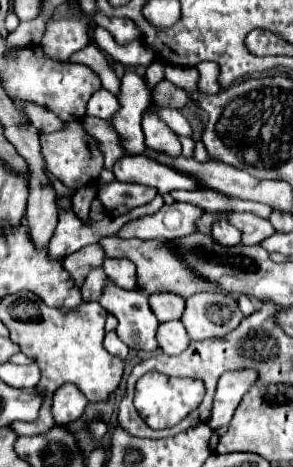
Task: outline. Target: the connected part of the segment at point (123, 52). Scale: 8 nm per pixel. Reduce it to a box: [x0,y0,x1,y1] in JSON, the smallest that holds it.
[92,29,154,65]

